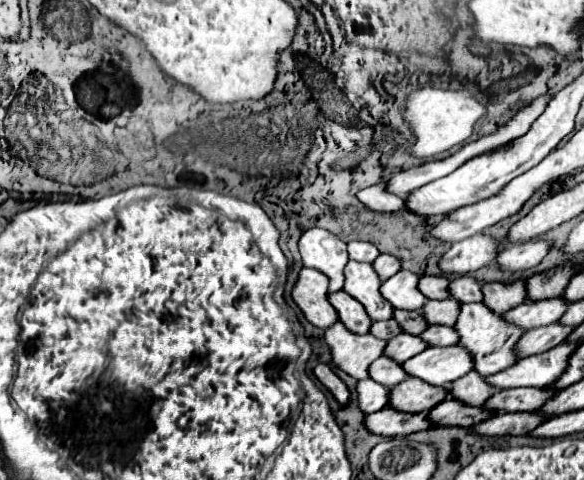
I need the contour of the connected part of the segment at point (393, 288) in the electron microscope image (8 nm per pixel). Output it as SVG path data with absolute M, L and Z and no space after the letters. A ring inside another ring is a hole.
M400 271L382 285L382 295L394 305L394 309L422 309L428 301L418 289L420 275L412 271Z

